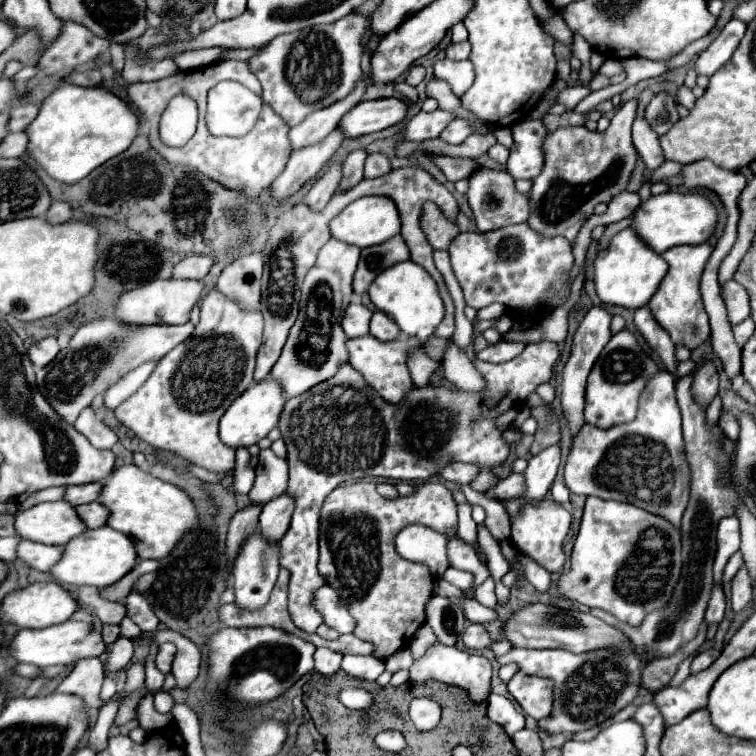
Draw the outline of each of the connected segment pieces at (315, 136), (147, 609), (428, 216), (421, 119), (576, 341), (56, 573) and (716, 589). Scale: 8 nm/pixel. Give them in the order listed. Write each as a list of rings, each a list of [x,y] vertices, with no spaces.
[[[361,78],[355,86],[355,90],[345,98],[339,100],[337,104],[331,104],[329,108],[317,110],[311,116],[307,116],[301,124],[293,126],[289,130],[289,140],[291,140],[291,148],[299,150],[299,148],[307,148],[311,144],[319,144],[319,140],[325,140],[329,132],[333,132],[339,124],[339,120],[343,118],[343,114],[347,114],[363,96],[365,92],[365,80]]]
[[[131,592],[125,601],[126,616],[131,618],[143,632],[151,632],[157,628],[159,618],[155,616],[155,612],[151,610],[151,606],[147,604],[147,598],[143,598],[143,594],[139,592]]]
[[[425,204],[423,206],[423,216],[421,216],[421,228],[427,234],[429,244],[435,250],[447,250],[451,240],[459,234],[459,228],[449,222],[435,204]]]
[[[445,110],[435,112],[419,112],[405,130],[405,138],[408,141],[423,142],[429,138],[437,138],[443,132],[443,128],[453,120],[453,114]]]
[[[593,306],[589,308],[589,312],[585,314],[585,318],[581,320],[577,332],[575,332],[575,338],[573,338],[573,346],[571,346],[571,356],[563,368],[563,394],[561,394],[561,404],[563,404],[563,410],[565,410],[565,416],[569,420],[569,426],[571,426],[571,434],[575,436],[581,426],[585,424],[583,420],[583,406],[585,406],[585,380],[587,380],[587,374],[589,370],[593,368],[595,360],[599,358],[601,350],[605,348],[605,344],[609,342],[611,338],[611,330],[609,330],[609,324],[611,324],[611,316],[607,314],[607,310],[599,308],[599,306]]]
[[[101,526],[95,530],[87,530],[83,532],[83,536],[75,536],[71,544],[65,544],[59,564],[51,568],[51,576],[65,586],[105,588],[121,580],[135,566],[135,562],[137,562],[137,554],[135,554],[133,540],[109,526]]]
[[[713,584],[713,592],[711,592],[711,600],[707,606],[707,614],[705,620],[711,622],[721,622],[723,620],[723,612],[725,612],[725,594],[723,588],[719,584]]]

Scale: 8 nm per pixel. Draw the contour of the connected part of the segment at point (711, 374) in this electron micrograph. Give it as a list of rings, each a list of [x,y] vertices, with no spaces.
[[[703,364],[699,366],[699,370],[695,372],[695,382],[691,386],[691,394],[695,396],[695,402],[707,410],[711,400],[715,398],[717,394],[717,384],[719,384],[719,378],[717,378],[717,370],[713,364]]]

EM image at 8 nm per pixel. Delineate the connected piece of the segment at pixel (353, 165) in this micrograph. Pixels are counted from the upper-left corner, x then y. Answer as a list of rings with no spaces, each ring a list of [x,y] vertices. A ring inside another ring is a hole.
[[[355,150],[351,152],[347,158],[345,158],[345,164],[343,164],[343,178],[339,182],[339,188],[337,192],[343,192],[343,190],[349,190],[351,186],[359,184],[363,180],[363,166],[365,166],[365,158],[367,158],[367,150]]]

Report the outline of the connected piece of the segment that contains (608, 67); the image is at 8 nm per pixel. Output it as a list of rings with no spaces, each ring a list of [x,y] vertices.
[[[607,58],[599,69],[599,73],[607,77],[612,77],[623,72],[624,71],[623,66],[621,64],[621,60],[619,60],[618,58]]]

